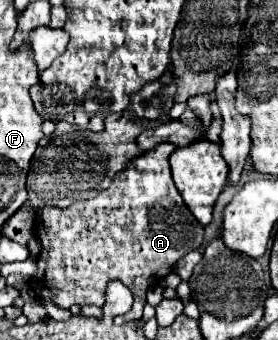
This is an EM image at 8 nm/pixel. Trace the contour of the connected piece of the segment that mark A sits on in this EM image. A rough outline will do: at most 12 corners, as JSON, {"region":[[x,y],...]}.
{"region":[[174,144],[92,200],[42,206],[30,280],[62,308],[148,288],[204,228],[172,182]]}

